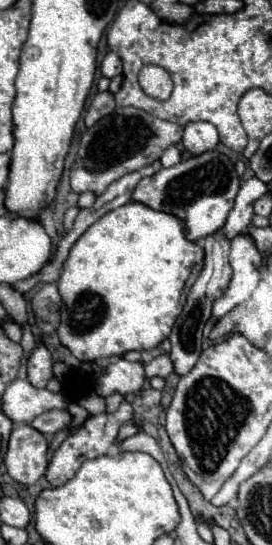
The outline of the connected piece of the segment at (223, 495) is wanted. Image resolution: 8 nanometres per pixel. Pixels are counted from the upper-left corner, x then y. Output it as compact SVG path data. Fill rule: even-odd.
M229 477L229 479L221 485L221 489L211 497L211 501L209 502L217 507L230 504L231 507L236 509L238 507L238 489L239 485L233 485L233 483L231 483L231 477Z

